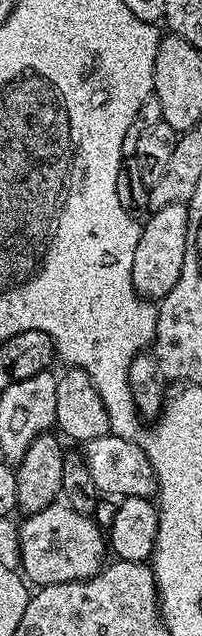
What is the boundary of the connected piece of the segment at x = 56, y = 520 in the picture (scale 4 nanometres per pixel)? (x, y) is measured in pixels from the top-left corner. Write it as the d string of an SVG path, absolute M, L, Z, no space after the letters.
M55 503L29 514L18 530L21 572L35 586L69 581L87 581L103 568L102 556L108 553L108 541L93 516L72 510L66 503Z

